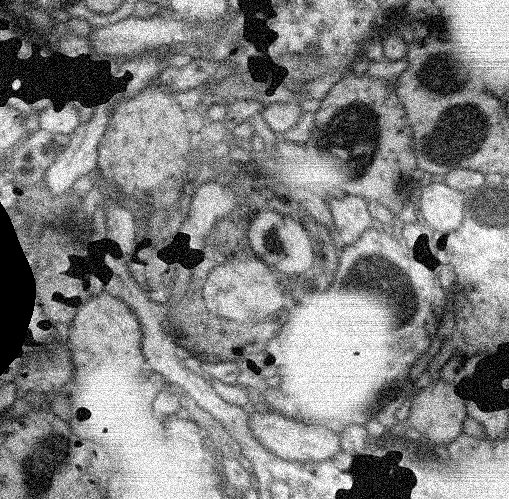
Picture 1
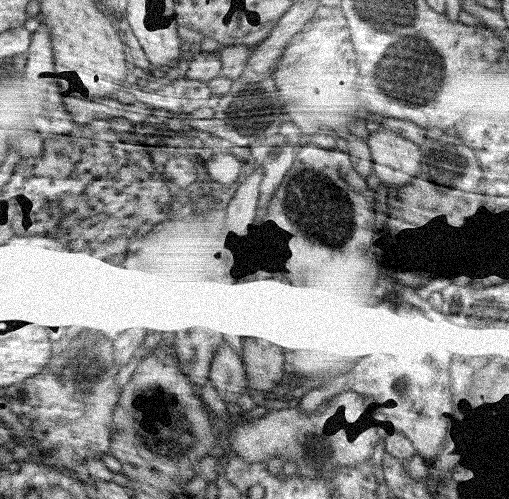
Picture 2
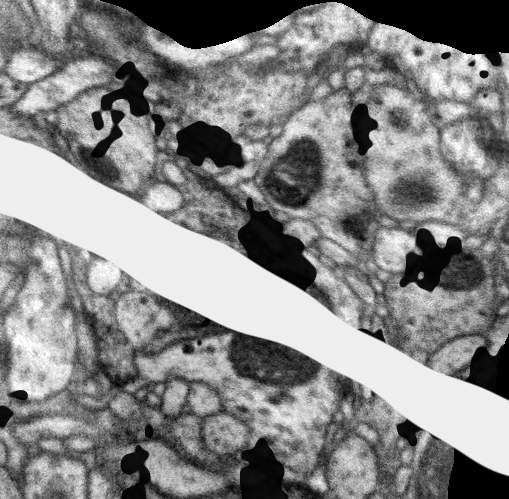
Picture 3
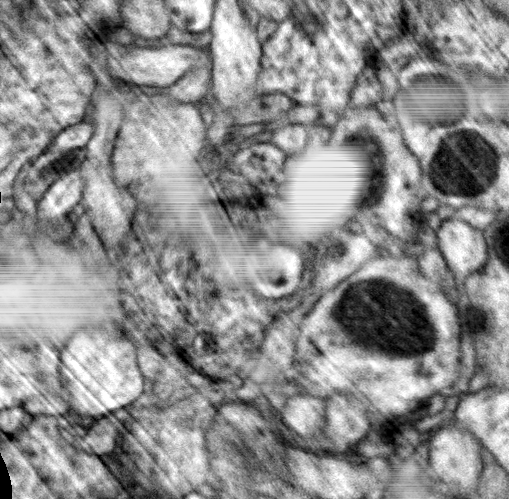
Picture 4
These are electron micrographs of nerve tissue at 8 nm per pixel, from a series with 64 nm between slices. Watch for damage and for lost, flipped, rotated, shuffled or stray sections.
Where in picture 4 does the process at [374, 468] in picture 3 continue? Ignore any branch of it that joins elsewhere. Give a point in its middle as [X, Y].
[456, 465]

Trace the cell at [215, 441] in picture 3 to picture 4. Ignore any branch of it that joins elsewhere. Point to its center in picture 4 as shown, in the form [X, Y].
[348, 420]

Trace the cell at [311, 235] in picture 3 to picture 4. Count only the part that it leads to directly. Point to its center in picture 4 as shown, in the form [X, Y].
[338, 256]

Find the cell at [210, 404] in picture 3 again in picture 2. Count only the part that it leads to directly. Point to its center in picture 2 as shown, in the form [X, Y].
[229, 378]

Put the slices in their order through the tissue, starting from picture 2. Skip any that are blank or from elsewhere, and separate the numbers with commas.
2, 4, 1, 3

